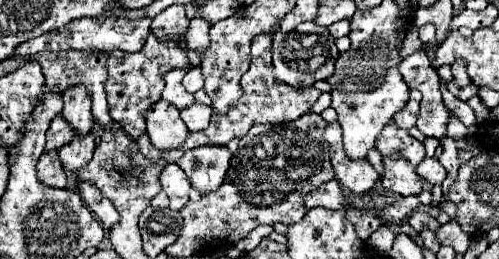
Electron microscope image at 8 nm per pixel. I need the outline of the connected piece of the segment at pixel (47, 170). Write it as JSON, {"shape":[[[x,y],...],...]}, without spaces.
{"shape":[[[56,151],[44,153],[38,159],[36,171],[38,171],[38,181],[42,181],[44,185],[58,187],[58,189],[66,187],[66,175],[64,175],[64,169],[62,169],[62,165],[58,161],[58,153]]]}

